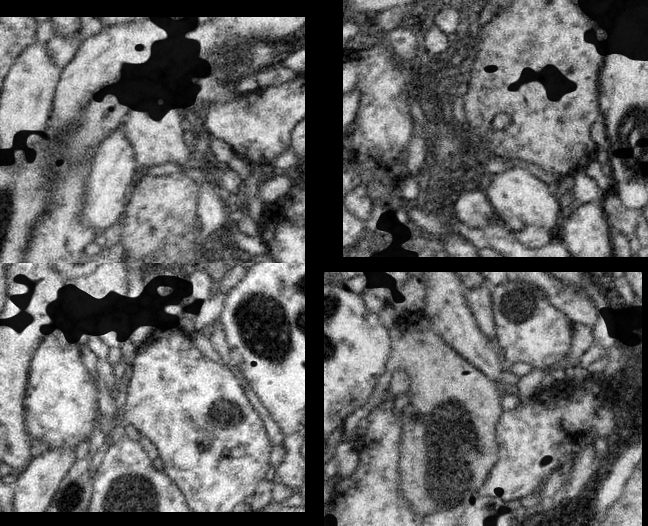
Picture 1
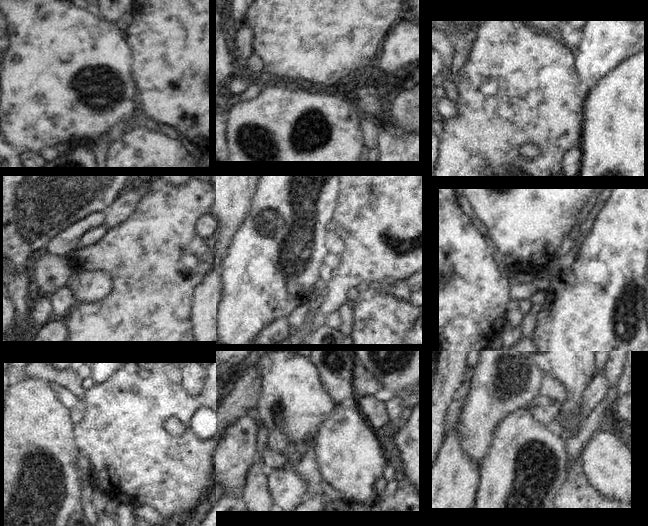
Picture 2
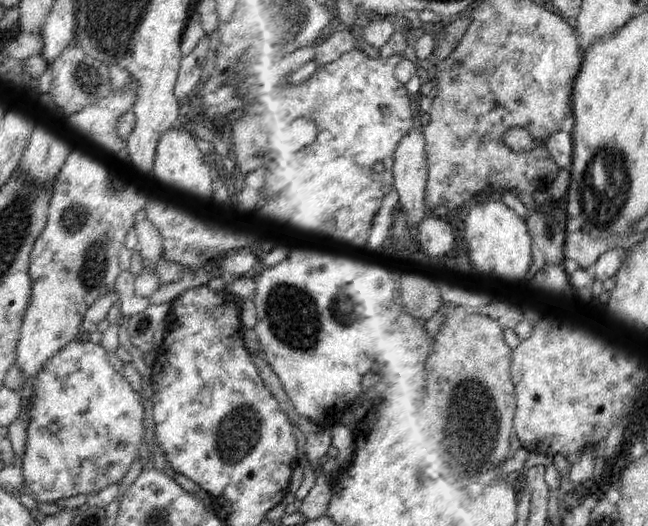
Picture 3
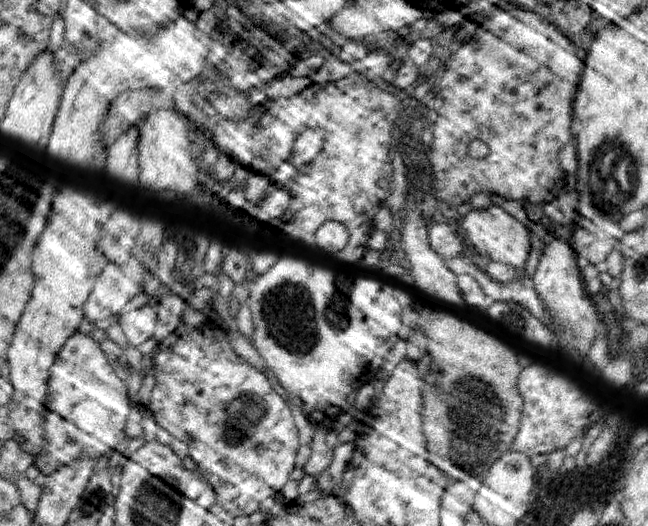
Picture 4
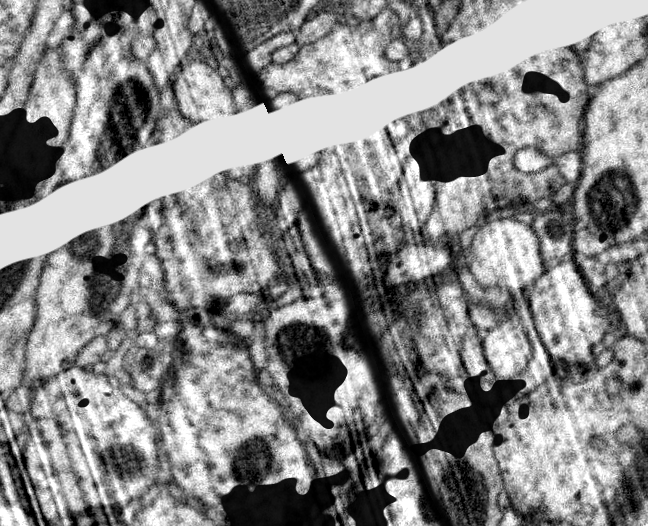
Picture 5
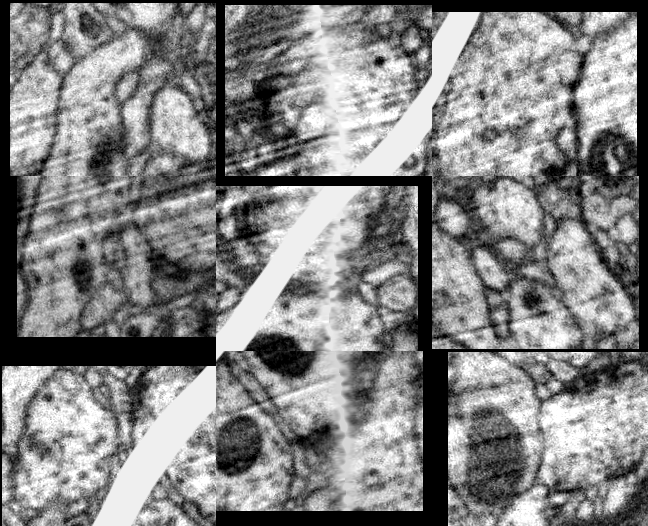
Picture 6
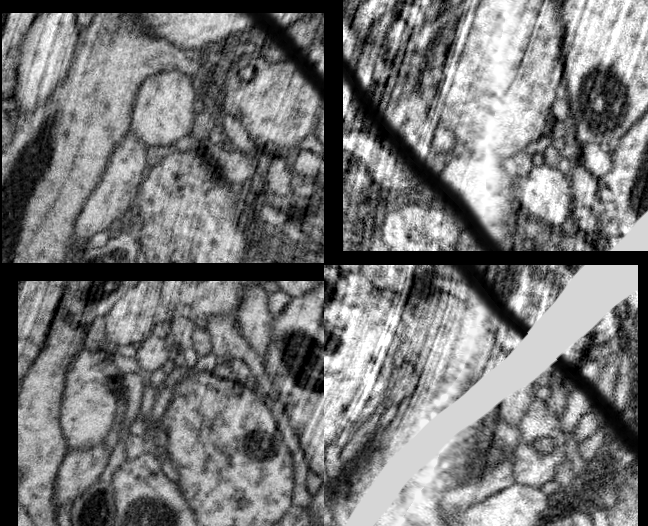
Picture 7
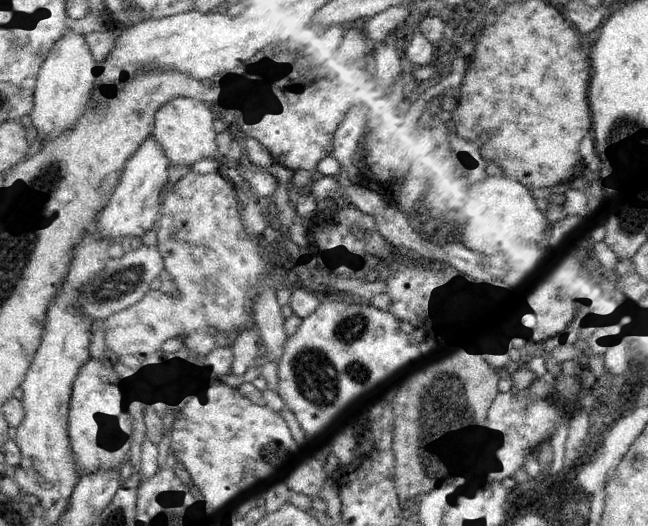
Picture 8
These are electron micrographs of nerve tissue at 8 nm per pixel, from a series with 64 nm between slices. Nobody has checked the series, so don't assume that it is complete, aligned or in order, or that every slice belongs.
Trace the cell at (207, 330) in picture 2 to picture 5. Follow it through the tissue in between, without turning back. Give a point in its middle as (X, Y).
(419, 187)

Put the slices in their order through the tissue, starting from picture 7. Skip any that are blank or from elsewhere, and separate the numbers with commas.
7, 8, 1, 4, 6, 3, 5, 2

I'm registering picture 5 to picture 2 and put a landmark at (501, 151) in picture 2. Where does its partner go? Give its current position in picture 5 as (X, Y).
(501, 162)

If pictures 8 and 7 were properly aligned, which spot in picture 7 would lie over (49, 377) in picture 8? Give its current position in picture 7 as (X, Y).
(46, 372)

